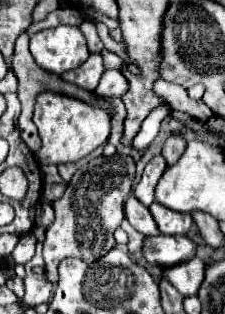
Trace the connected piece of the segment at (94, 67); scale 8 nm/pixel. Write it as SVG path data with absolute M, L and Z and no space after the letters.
M89 55L89 59L81 67L65 73L63 79L75 83L77 87L95 91L99 79L101 79L101 73L103 73L103 59L101 59L101 55Z

